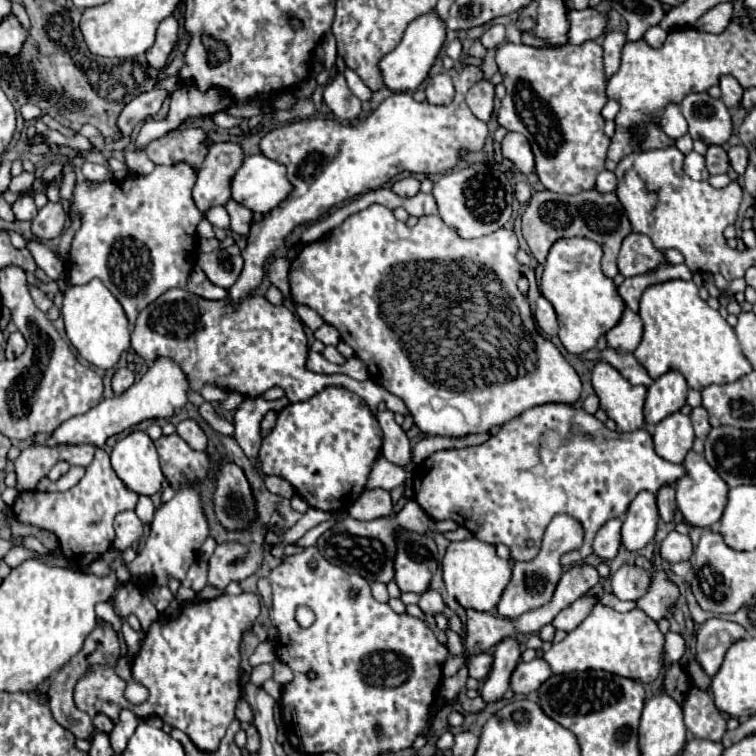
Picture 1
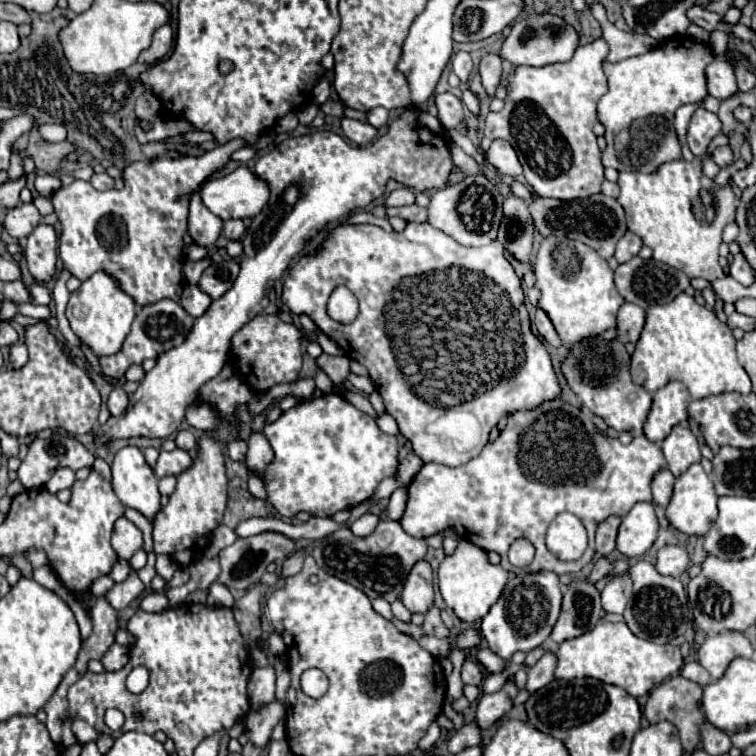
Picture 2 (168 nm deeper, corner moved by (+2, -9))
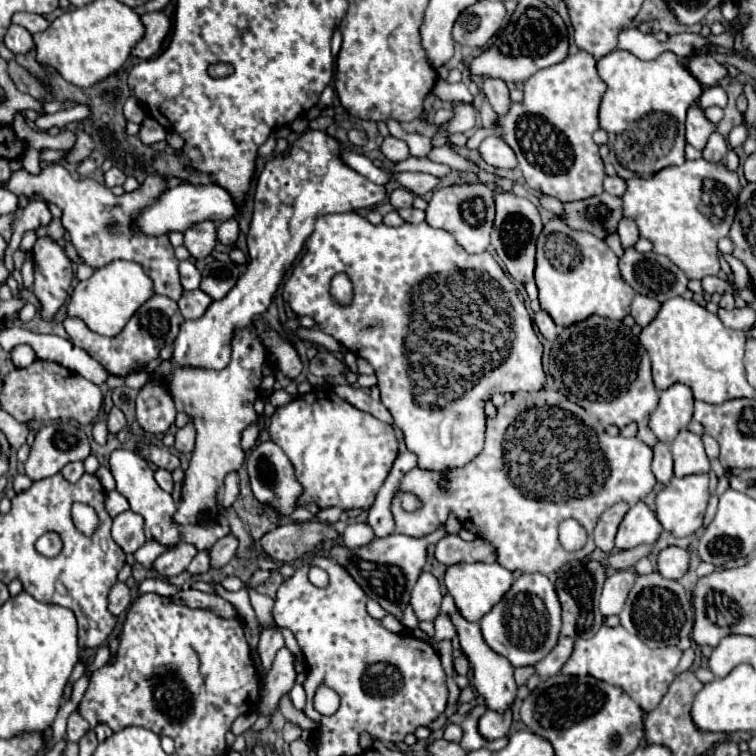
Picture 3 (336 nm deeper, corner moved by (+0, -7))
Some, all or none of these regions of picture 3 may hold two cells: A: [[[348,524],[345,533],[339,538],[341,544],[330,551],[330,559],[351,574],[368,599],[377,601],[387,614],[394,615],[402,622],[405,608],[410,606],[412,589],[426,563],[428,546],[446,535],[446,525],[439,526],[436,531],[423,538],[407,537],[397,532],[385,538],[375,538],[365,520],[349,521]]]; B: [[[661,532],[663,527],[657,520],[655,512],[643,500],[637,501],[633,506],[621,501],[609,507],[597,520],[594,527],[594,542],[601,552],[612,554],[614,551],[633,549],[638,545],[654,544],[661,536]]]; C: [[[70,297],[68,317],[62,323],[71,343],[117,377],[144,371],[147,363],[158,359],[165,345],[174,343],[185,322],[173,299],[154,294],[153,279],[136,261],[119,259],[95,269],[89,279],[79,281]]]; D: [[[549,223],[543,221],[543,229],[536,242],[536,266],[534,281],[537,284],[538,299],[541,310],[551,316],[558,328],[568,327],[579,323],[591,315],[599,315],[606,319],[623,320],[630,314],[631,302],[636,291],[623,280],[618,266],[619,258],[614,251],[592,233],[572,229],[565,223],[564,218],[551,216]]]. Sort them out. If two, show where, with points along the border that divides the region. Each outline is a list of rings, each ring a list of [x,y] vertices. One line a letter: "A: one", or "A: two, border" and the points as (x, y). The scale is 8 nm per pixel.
A: two, border (376, 538), (357, 548), (350, 549), (341, 545)
B: two, border (630, 506), (617, 527), (613, 541), (615, 550)
C: two, border (154, 294), (113, 336), (99, 334), (88, 328), (77, 316), (68, 316)
D: one

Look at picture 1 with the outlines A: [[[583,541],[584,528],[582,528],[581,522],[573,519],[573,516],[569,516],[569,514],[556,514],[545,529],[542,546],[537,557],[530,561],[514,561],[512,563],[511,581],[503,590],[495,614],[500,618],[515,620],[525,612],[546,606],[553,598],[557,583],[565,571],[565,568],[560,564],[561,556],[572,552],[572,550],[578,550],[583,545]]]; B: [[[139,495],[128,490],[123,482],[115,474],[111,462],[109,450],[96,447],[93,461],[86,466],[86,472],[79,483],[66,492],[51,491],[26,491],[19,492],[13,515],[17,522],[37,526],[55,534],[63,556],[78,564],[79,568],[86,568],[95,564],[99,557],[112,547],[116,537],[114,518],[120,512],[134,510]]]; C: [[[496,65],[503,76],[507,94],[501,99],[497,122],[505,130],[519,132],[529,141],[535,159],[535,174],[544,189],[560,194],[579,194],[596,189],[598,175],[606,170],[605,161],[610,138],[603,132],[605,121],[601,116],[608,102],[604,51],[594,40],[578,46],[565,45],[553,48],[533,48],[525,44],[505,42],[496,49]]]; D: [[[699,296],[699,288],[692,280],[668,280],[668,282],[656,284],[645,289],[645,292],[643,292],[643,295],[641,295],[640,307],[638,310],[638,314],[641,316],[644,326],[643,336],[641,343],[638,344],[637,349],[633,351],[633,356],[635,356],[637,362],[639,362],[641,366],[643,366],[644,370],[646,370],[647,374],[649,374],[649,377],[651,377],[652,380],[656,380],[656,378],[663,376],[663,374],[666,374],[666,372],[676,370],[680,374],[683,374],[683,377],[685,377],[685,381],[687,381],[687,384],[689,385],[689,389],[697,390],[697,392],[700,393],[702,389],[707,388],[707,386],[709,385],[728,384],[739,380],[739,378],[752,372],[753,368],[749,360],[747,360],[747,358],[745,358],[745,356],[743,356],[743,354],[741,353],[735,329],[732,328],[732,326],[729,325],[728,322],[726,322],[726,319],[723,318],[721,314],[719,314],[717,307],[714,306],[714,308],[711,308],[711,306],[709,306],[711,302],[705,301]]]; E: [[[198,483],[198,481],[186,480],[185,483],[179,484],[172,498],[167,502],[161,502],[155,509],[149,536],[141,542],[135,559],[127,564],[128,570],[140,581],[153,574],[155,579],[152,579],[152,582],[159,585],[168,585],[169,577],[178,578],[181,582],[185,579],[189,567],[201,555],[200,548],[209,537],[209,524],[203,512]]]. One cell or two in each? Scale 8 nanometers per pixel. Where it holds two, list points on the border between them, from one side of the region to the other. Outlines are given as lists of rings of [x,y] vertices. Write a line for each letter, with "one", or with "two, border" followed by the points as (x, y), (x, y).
A: one
B: one
C: one
D: one
E: one

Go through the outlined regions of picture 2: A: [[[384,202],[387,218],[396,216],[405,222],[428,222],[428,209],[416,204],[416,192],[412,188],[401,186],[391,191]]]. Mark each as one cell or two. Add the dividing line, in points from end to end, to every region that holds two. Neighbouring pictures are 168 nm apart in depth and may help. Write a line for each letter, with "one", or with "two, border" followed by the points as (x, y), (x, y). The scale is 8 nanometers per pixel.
A: two, border (415, 204), (400, 206), (385, 206)

